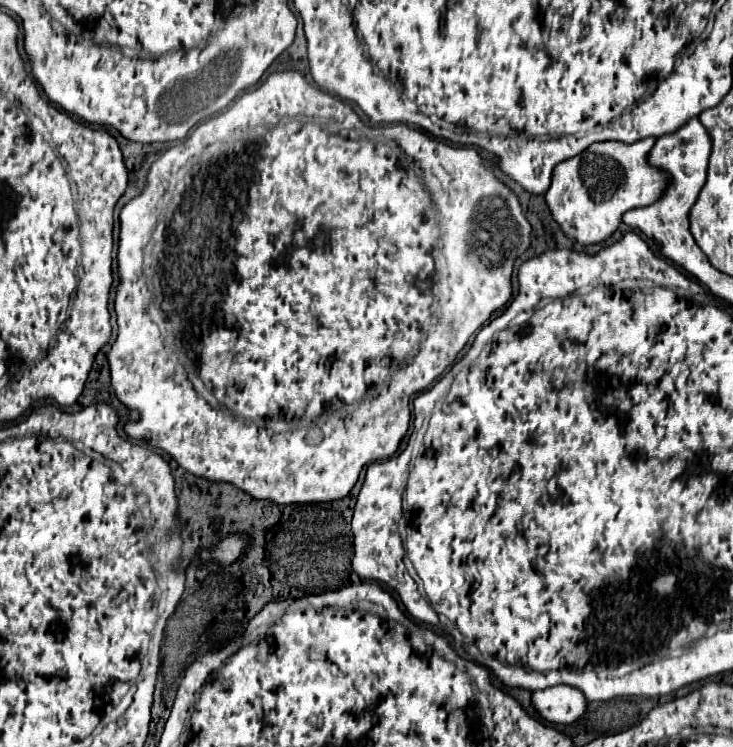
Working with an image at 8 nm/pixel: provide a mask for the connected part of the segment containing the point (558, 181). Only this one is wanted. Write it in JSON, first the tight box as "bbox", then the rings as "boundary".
{"bbox":[544,137,668,247],"boundary":[[[654,137],[636,143],[598,141],[576,157],[554,167],[552,185],[544,197],[552,217],[560,223],[564,233],[576,241],[576,245],[582,247],[604,241],[618,229],[626,211],[652,205],[662,195],[668,181],[664,181],[664,175],[658,169],[646,163],[654,141]]]}

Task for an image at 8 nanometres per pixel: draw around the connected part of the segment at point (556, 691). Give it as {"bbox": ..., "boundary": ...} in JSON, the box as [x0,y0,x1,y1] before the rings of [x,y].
{"bbox":[532,685,586,723],"boundary":[[[564,685],[532,691],[532,707],[548,723],[574,723],[586,709],[586,699],[578,689]]]}

